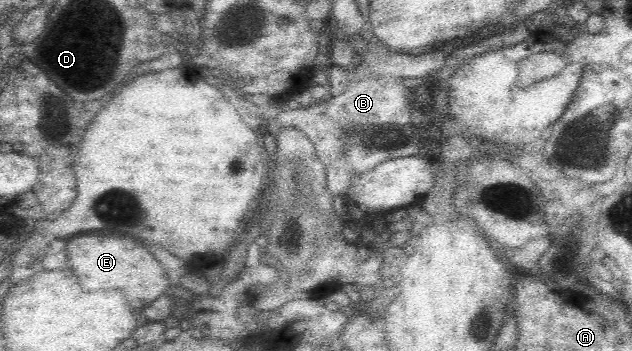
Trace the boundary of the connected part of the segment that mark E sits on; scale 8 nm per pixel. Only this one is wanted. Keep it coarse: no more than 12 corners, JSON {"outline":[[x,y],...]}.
{"outline":[[132,238],[65,239],[86,290],[118,288],[132,308],[168,288],[158,260]]}

